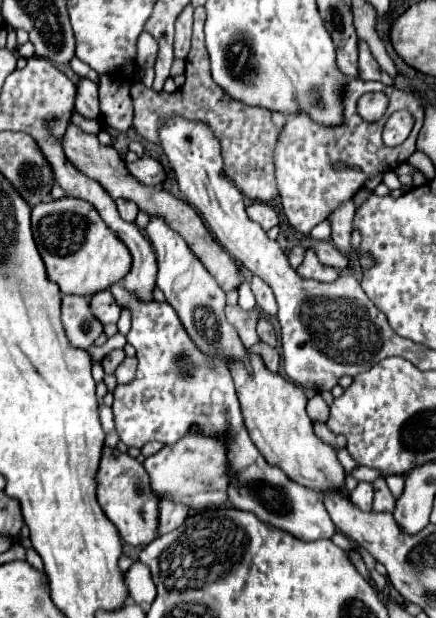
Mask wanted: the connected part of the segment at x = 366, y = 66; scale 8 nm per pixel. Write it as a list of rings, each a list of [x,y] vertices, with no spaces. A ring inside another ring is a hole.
[[[360,41],[358,51],[360,51],[360,77],[364,81],[382,81],[386,85],[392,85],[392,77],[380,69],[380,65],[372,57],[366,41]]]

